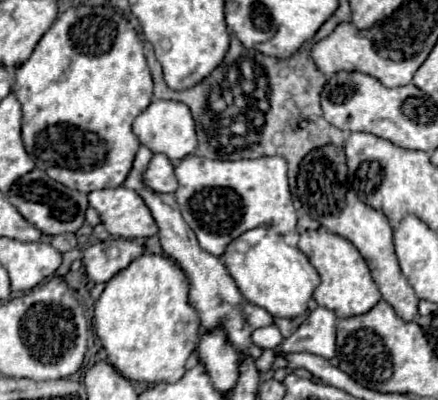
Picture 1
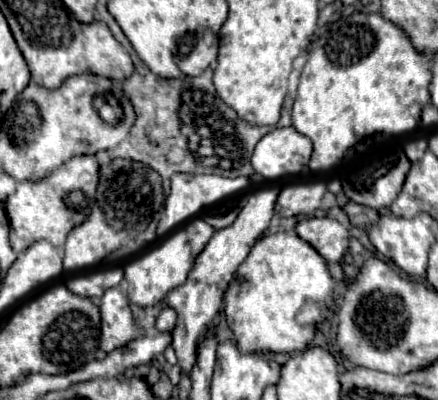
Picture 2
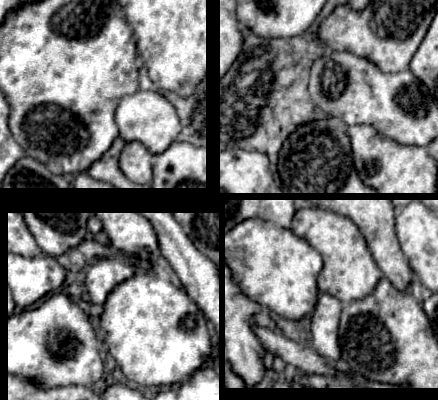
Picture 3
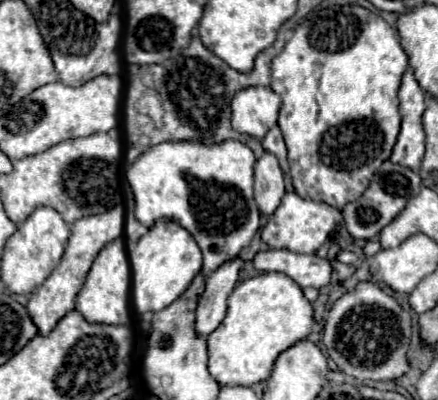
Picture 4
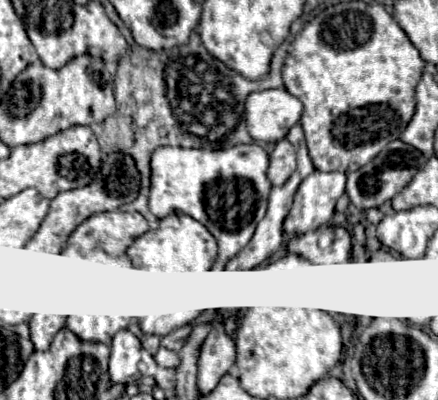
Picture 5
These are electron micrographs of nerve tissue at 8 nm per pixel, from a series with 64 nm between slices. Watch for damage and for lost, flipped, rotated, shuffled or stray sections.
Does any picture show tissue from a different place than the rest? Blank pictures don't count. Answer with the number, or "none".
none

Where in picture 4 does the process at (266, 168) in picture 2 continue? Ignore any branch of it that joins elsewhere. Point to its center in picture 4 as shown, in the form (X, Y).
(256, 112)

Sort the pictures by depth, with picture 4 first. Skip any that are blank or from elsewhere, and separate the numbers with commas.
4, 5, 1, 2, 3

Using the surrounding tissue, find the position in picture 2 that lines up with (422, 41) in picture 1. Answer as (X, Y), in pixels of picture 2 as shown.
(22, 24)

